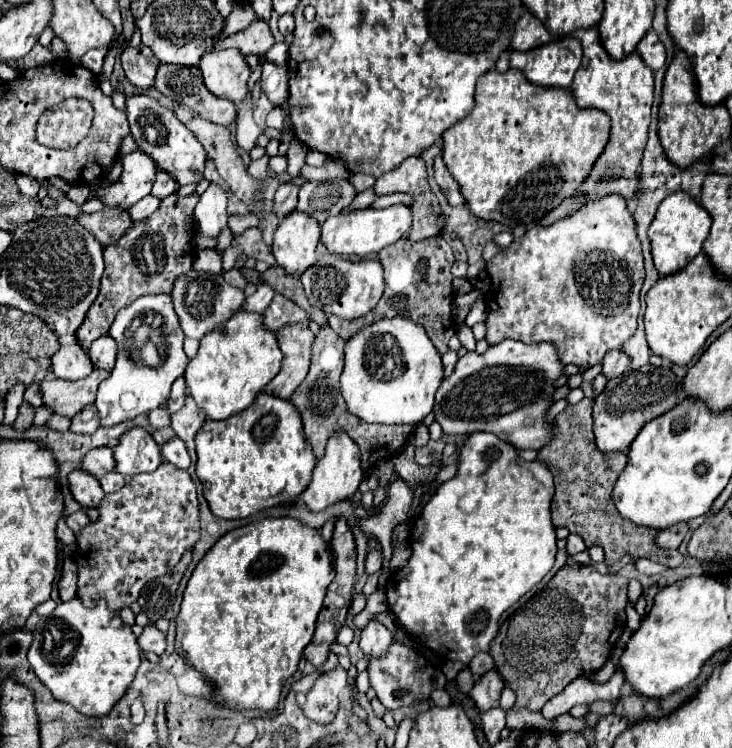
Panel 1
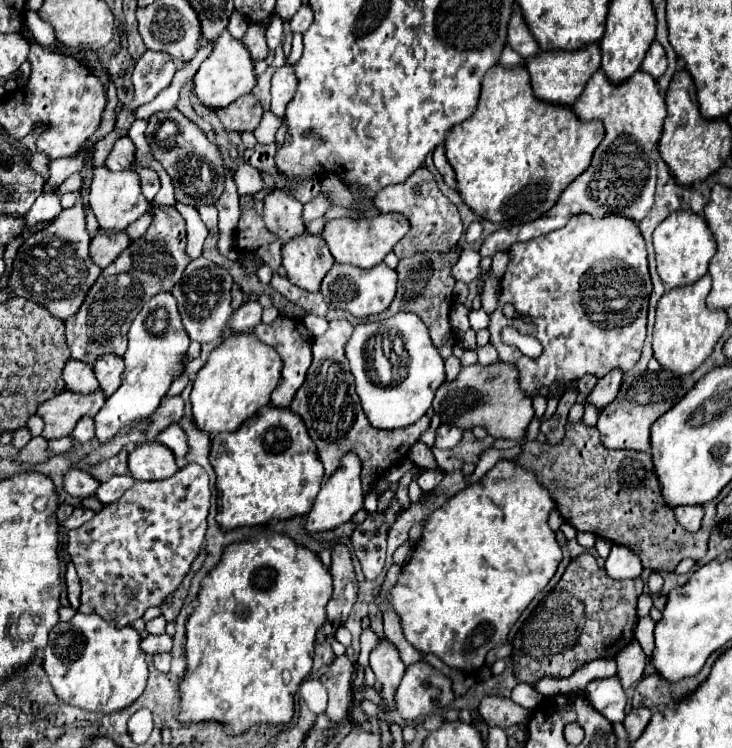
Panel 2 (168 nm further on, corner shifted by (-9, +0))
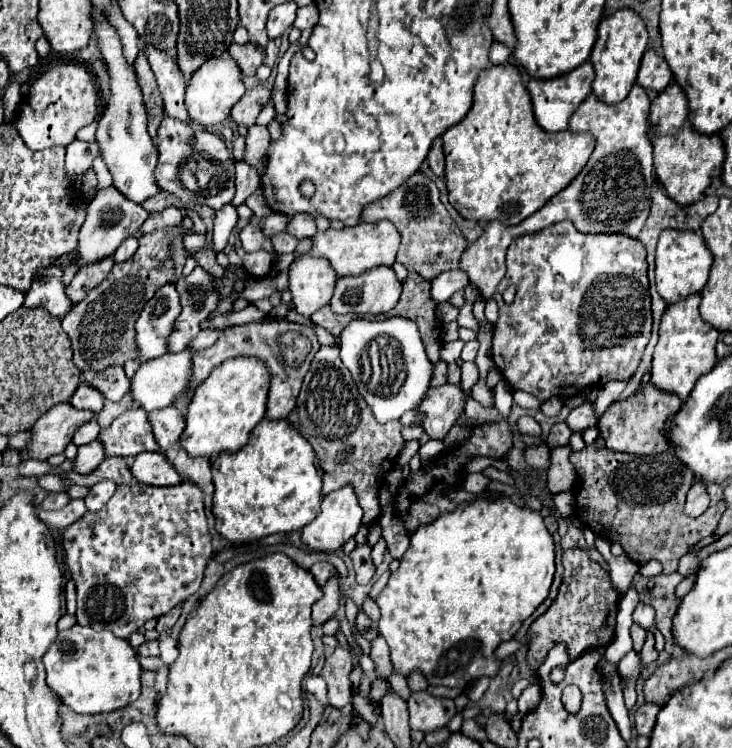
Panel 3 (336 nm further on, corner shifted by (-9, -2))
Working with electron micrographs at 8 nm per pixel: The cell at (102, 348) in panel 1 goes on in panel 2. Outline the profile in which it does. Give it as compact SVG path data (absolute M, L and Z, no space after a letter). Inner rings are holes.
M108 354L108 356L98 358L92 370L100 382L100 388L104 390L104 396L110 396L120 386L120 374L124 370L124 360L120 356Z

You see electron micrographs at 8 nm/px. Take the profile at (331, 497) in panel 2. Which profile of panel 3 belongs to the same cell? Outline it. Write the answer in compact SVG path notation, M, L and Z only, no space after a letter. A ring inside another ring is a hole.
M352 484L342 486L324 496L320 514L302 528L302 542L314 550L338 550L342 544L346 544L348 538L356 536L360 522L362 522L362 508L356 500L356 492L354 492Z

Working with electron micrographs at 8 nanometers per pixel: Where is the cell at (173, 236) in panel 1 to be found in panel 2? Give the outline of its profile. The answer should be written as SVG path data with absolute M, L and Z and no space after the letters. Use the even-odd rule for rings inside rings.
M156 208L156 210L152 210L152 224L146 230L146 234L142 238L134 240L116 258L116 264L110 264L98 276L98 280L88 290L88 296L86 296L84 304L80 306L80 312L76 312L76 316L66 320L66 342L72 350L72 358L80 360L80 362L86 362L86 364L92 364L104 354L124 356L128 328L130 328L132 320L136 318L136 314L140 312L140 308L144 306L144 302L150 300L152 296L156 296L158 292L172 290L172 286L182 278L182 272L190 264L190 256L186 256L184 248L186 248L186 222L178 214L178 210L176 208Z

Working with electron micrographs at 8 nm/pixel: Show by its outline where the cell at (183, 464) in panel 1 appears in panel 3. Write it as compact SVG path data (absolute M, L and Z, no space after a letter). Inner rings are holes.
M168 406L164 410L154 410L150 414L150 418L152 418L154 438L160 444L162 452L166 452L174 444L178 444L186 422L184 422L184 418L178 414L178 410L174 406Z

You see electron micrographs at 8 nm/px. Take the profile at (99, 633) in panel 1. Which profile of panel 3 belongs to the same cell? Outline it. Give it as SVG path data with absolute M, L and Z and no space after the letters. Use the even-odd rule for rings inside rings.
M74 626L60 632L42 658L46 666L46 684L58 698L78 714L114 712L140 696L140 662L132 644L116 638L110 630L92 630Z

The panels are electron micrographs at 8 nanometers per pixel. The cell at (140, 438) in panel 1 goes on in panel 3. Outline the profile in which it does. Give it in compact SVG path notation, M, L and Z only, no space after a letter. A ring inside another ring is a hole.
M142 452L134 458L130 466L134 478L142 484L152 484L152 486L172 486L180 484L182 478L174 470L174 466L168 462L166 454L162 452Z

